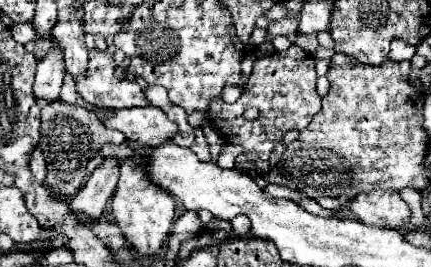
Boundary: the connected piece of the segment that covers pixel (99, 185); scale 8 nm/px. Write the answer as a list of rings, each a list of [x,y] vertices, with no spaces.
[[[105,159],[101,167],[93,171],[93,175],[87,179],[85,187],[81,187],[75,197],[69,203],[69,211],[79,219],[79,221],[95,221],[97,217],[103,215],[105,205],[115,193],[115,185],[119,179],[119,167],[113,159]]]

